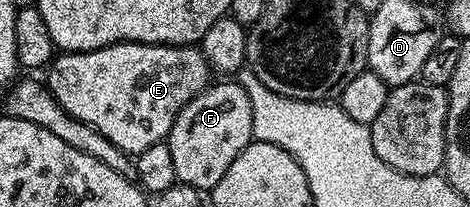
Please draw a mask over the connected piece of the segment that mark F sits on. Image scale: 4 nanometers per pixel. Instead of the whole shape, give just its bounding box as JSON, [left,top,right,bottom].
[167,80,254,191]

